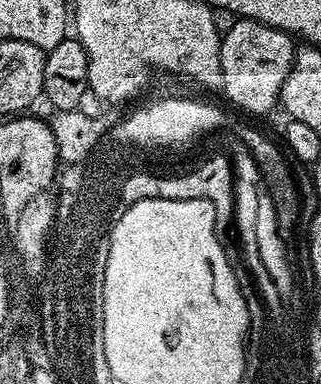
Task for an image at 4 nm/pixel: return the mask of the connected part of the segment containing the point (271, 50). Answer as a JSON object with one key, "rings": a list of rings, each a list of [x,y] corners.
{"rings":[[[237,17],[234,28],[223,34],[220,40],[220,67],[222,68],[222,91],[236,106],[249,110],[252,114],[268,114],[272,109],[277,109],[282,84],[286,84],[286,76],[290,72],[293,62],[296,61],[297,43],[292,35],[285,30],[255,22],[249,18]]]}

